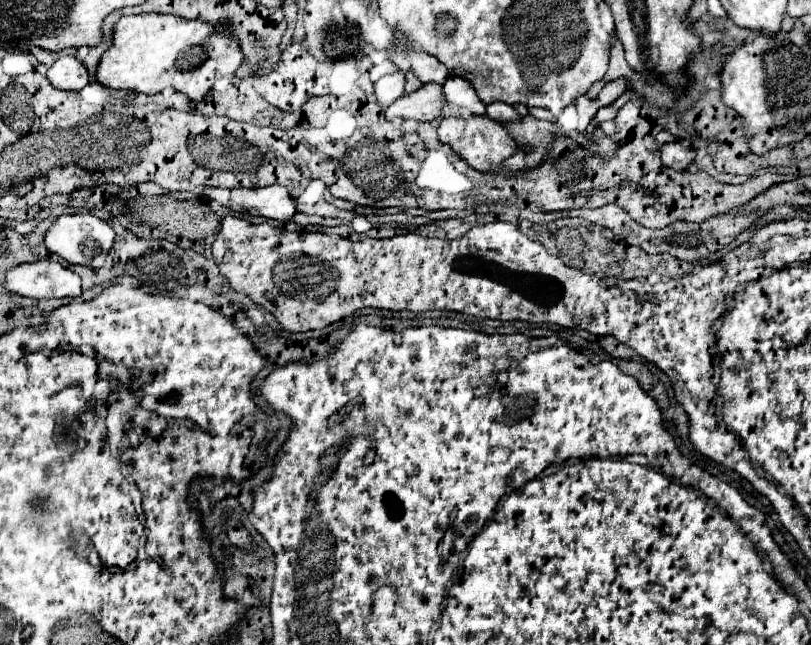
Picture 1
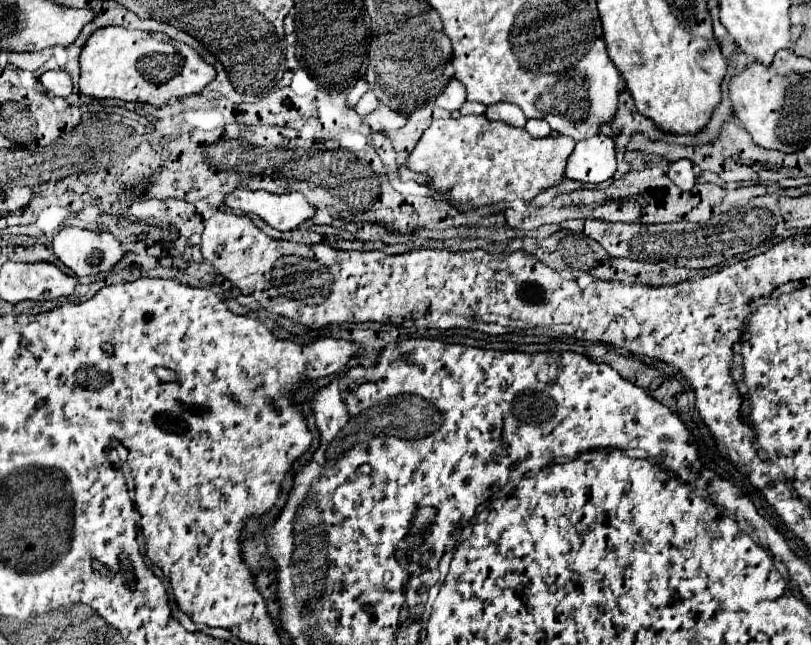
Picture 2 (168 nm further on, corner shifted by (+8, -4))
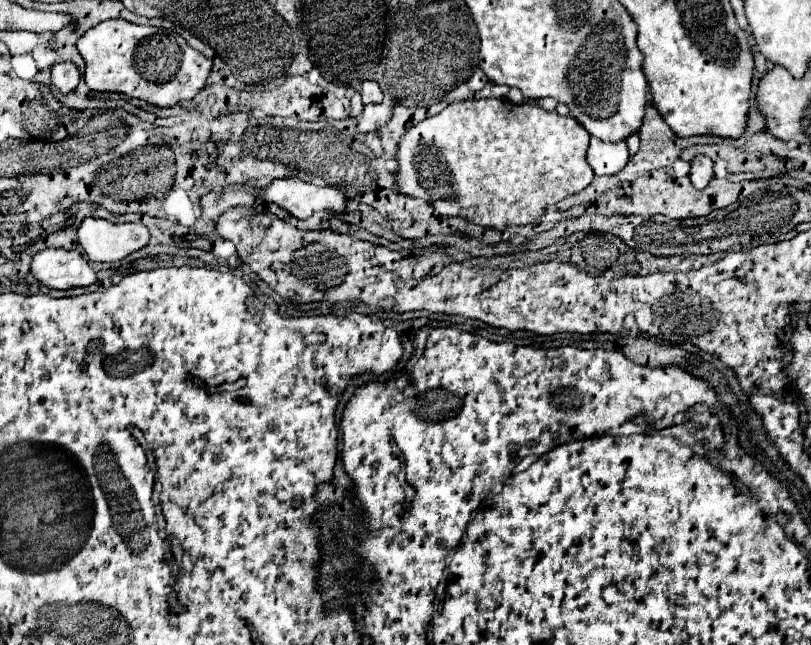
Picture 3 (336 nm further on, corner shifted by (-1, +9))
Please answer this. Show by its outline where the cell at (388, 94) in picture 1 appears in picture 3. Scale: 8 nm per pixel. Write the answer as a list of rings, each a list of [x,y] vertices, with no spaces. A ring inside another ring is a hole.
[[[373,80],[361,84],[361,96],[363,96],[363,104],[379,104],[383,100],[383,92],[379,84]]]

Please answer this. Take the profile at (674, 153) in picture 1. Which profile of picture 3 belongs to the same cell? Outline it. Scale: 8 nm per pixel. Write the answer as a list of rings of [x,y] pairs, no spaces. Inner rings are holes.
[[[695,156],[691,160],[691,172],[689,172],[689,178],[691,178],[693,186],[699,188],[699,190],[705,188],[707,182],[711,180],[711,176],[713,176],[713,162],[711,162],[711,158]]]

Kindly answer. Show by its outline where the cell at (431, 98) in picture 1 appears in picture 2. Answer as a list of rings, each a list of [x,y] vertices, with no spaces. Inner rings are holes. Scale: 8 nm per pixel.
[[[380,105],[376,111],[372,111],[370,115],[362,117],[362,123],[366,123],[372,131],[378,131],[382,135],[388,135],[388,133],[400,129],[404,125],[404,121],[406,121],[404,115],[392,111],[386,105]]]

